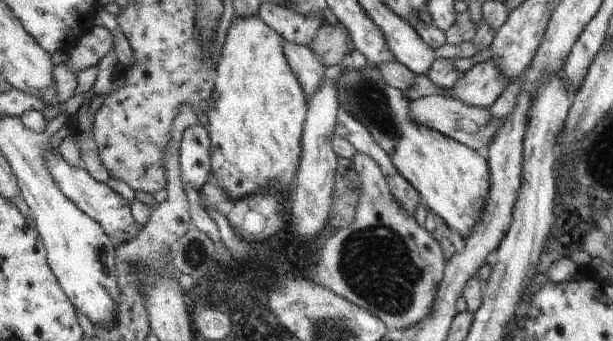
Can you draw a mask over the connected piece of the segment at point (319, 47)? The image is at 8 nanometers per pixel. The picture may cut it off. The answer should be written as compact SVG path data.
M338 23L336 26L322 25L309 46L322 58L324 65L332 70L345 63L353 44L348 30Z

